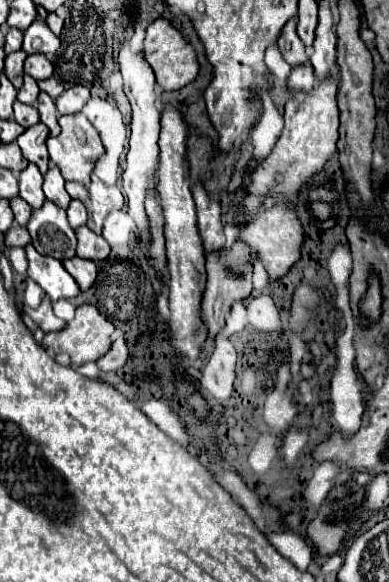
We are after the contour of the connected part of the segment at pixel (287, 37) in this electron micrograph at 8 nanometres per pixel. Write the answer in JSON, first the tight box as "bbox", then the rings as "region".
{"bbox":[278,18,308,66],"region":[[[296,18],[288,20],[280,32],[280,38],[278,38],[282,56],[290,66],[296,66],[296,64],[302,64],[308,60],[306,46],[302,44],[302,40],[298,38],[298,32],[296,32],[296,22],[298,22]]]}

